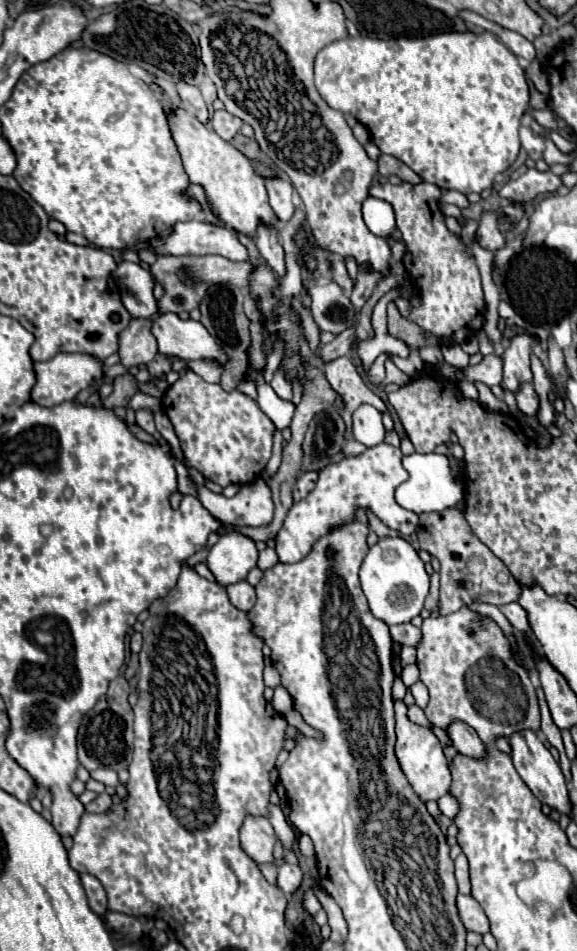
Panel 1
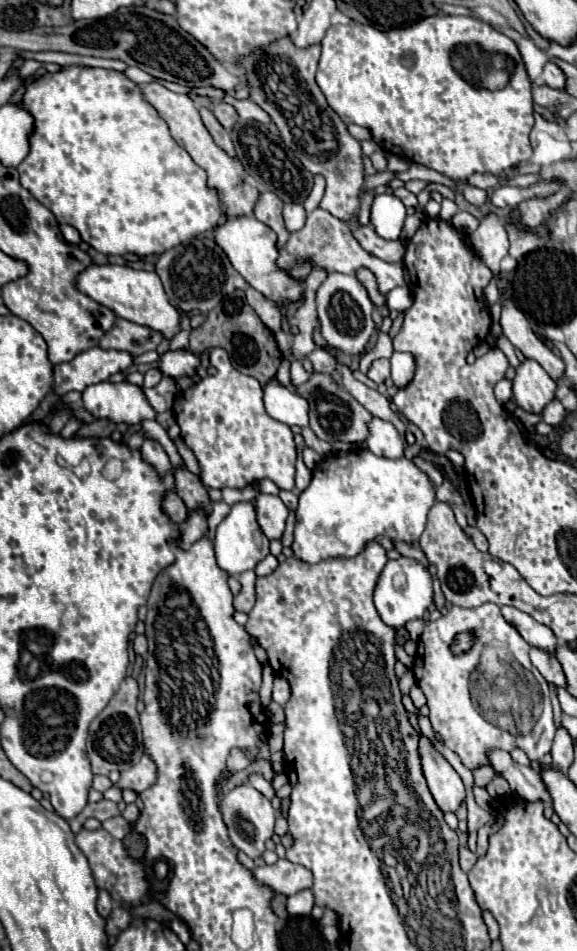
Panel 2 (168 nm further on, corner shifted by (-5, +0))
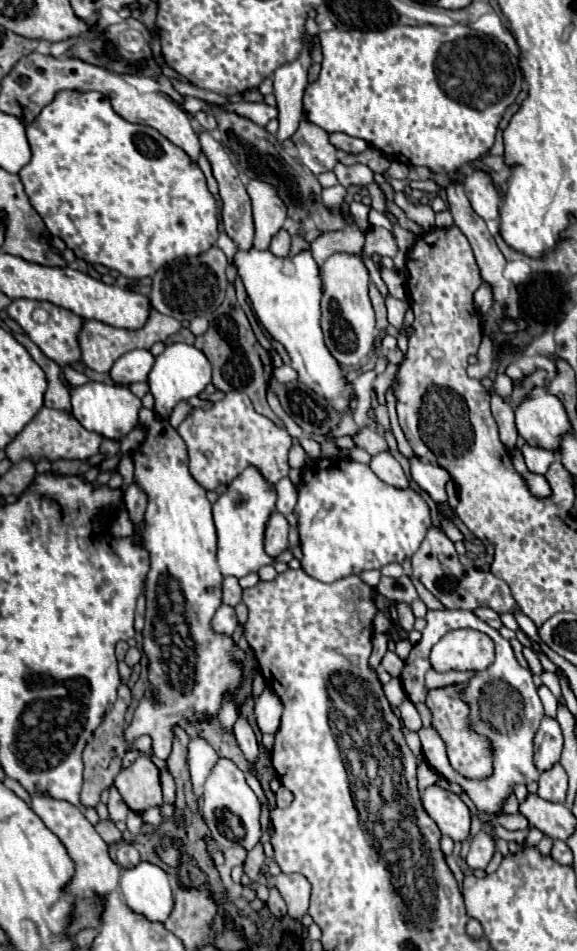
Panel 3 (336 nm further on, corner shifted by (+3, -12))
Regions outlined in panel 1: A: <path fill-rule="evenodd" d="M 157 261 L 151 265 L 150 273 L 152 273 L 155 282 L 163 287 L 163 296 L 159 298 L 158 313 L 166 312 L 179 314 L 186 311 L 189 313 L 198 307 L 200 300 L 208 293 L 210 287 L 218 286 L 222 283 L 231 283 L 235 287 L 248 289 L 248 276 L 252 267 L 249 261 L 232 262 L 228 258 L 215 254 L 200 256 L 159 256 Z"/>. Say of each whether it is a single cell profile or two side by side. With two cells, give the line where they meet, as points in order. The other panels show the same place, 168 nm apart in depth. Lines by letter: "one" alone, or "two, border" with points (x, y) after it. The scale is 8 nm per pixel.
A: one

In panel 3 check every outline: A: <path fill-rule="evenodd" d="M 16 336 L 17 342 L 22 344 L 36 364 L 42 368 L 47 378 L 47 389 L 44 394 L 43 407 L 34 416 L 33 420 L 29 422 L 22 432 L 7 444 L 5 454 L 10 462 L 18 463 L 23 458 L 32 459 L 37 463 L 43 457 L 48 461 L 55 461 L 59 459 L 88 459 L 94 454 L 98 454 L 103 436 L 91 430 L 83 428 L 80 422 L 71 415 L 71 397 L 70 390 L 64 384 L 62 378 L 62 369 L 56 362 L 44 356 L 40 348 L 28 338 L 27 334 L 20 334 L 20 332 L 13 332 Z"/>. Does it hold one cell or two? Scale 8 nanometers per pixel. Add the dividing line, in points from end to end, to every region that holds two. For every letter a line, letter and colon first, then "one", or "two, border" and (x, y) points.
A: two, border (43, 407), (62, 409), (70, 413)

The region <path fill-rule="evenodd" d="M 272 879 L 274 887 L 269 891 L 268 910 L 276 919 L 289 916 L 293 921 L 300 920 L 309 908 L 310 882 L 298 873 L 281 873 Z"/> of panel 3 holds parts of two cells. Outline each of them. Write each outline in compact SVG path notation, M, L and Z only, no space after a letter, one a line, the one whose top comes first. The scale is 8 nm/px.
M281 873L272 878L287 906L287 916L298 921L307 914L311 900L311 885L302 874Z
M273 887L269 891L270 896L268 898L267 907L268 910L275 916L276 919L287 916L287 906L284 903L284 899L281 898L278 889Z

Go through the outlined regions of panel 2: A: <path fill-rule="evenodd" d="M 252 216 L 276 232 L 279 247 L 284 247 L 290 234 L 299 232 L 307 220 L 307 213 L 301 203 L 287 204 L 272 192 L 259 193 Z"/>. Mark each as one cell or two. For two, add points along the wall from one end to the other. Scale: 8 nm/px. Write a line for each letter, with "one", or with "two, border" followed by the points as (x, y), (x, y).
A: two, border (285, 203), (282, 207), (282, 219), (284, 228), (290, 233)

